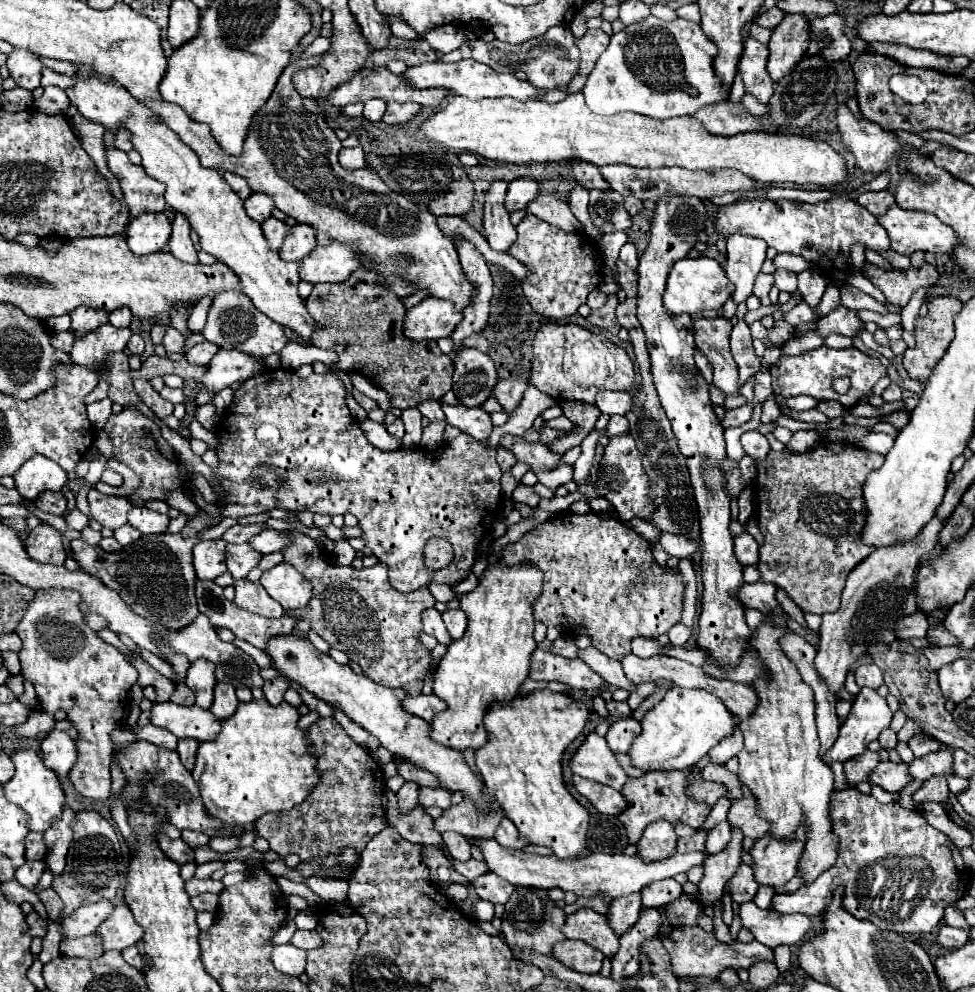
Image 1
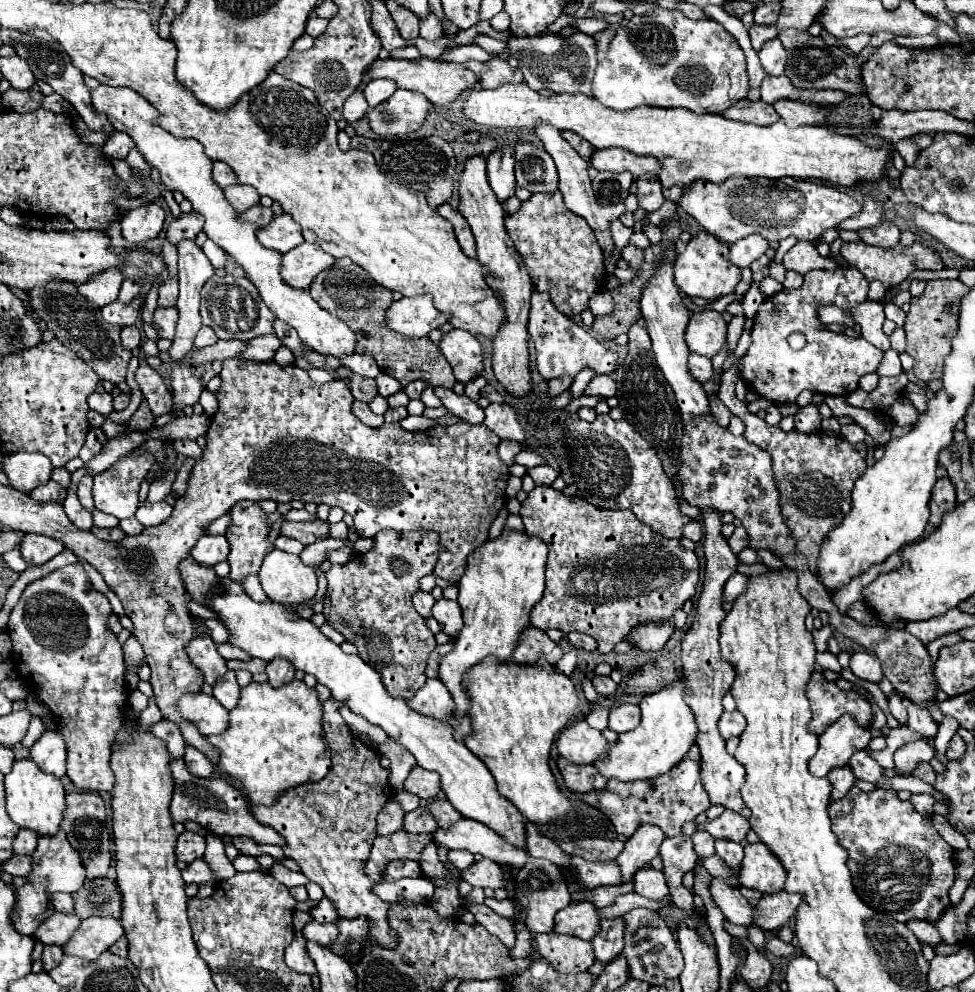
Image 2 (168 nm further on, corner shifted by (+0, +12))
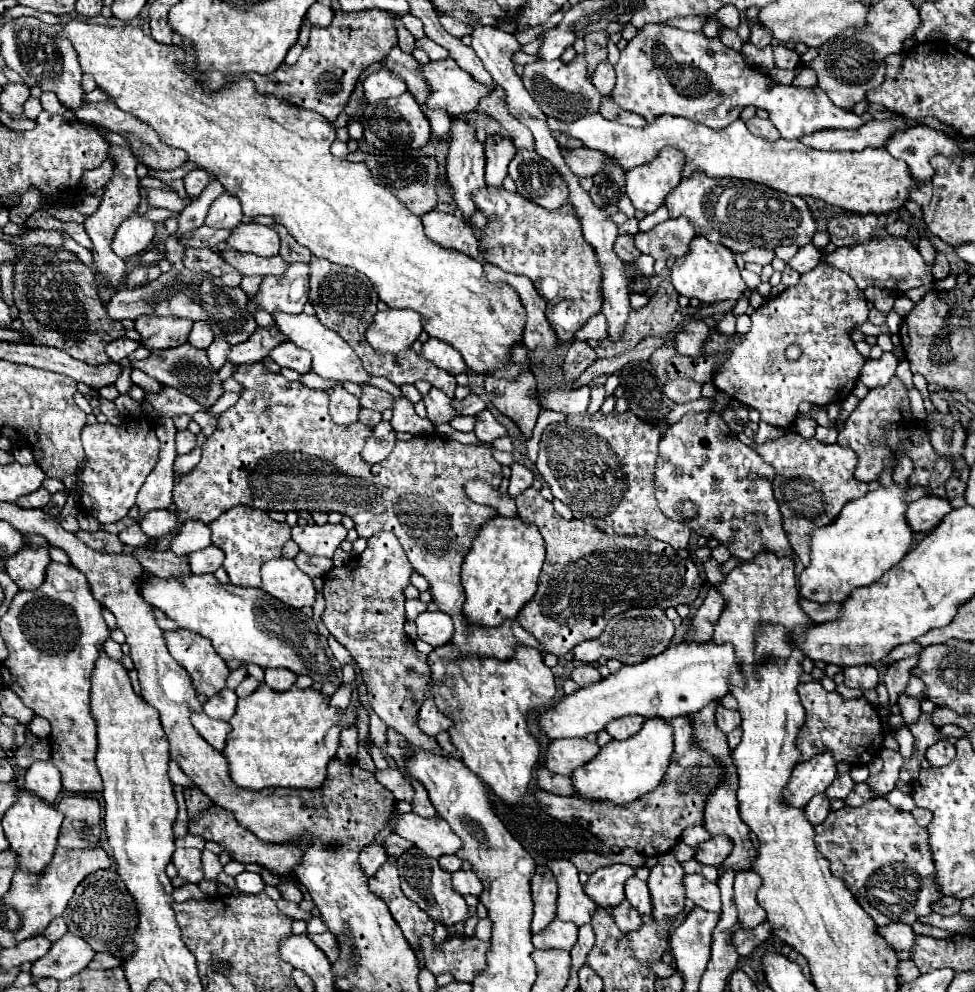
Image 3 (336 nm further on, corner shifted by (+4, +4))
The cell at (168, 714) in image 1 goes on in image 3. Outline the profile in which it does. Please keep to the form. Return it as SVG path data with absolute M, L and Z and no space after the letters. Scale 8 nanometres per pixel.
M195 712L195 714L193 714L193 722L195 722L195 726L197 726L197 732L199 732L217 752L223 752L227 734L231 732L231 724L229 724L229 722L215 720L215 718L209 718L205 712Z

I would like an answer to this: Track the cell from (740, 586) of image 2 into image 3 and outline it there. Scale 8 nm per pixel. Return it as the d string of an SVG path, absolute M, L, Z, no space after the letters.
M711 588L705 602L699 606L699 610L693 614L691 618L691 636L685 634L685 640L691 640L691 642L709 642L711 636L713 636L713 628L715 628L715 622L723 610L723 596Z

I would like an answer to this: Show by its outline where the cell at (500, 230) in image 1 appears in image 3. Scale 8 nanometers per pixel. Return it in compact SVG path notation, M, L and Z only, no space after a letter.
M493 134L487 136L485 140L485 156L487 156L487 166L485 166L485 182L487 186L501 188L503 178L507 176L507 166L513 160L517 148L513 142L505 136Z

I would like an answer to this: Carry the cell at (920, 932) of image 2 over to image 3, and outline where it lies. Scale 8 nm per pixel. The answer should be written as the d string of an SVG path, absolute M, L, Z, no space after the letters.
M887 924L883 928L877 928L877 932L895 948L899 960L911 958L911 944L915 942L915 932L907 924Z

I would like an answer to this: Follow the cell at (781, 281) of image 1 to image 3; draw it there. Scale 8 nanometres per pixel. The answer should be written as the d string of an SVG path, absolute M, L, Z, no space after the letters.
M807 244L807 246L799 248L799 252L789 260L789 266L793 270L797 270L799 274L803 274L803 272L813 270L817 264L821 264L821 260L823 260L821 250L815 248L813 244Z

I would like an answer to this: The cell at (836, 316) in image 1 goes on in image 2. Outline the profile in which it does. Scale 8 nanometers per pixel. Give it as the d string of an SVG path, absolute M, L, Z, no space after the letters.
M865 300L855 308L847 310L851 314L851 318L855 320L855 324L861 326L861 336L871 342L873 346L881 348L883 352L889 350L889 338L883 334L881 326L885 322L885 314L883 314L883 302L871 302Z

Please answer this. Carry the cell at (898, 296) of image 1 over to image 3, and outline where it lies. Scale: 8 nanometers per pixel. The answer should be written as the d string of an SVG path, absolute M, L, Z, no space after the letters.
M885 228L883 232L877 232L875 240L869 240L867 244L837 248L833 254L825 256L825 262L833 268L849 272L849 276L855 280L859 290L877 286L877 288L887 288L887 290L895 288L899 292L905 292L909 288L917 288L917 286L933 282L931 266L925 264L923 256L911 246L911 242L907 238L891 236Z

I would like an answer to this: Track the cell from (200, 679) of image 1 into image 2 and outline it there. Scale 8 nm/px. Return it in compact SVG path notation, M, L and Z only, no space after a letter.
M197 636L193 638L187 646L185 652L189 654L189 660L193 662L193 666L197 666L203 674L203 680L207 684L215 684L215 680L219 676L223 676L227 672L227 664L223 660L223 656L219 656L215 642L209 636Z

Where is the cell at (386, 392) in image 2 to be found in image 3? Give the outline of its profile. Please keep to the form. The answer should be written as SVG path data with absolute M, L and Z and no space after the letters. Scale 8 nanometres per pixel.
M397 398L390 423L395 432L409 432L413 436L431 436L435 426L427 418L419 418L407 398Z

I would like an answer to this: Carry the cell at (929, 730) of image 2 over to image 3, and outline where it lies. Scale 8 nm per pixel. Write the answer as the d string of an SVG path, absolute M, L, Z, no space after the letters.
M903 692L903 694L899 694L897 704L899 704L899 708L901 708L901 714L903 714L907 726L913 724L913 722L919 718L919 714L921 714L919 704L921 704L921 702L919 702L917 698L911 698L911 696L907 696L907 694Z

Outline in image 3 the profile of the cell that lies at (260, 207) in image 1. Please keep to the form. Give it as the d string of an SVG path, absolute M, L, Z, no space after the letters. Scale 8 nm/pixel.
M225 192L211 204L207 218L205 218L205 226L235 228L237 224L241 224L241 218L243 218L243 212L241 212L239 200L231 196L229 192Z

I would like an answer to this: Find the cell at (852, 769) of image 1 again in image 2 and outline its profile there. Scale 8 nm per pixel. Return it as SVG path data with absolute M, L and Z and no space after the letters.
M847 766L831 770L831 772L827 774L827 778L829 778L831 784L833 784L833 794L831 794L833 800L843 798L843 796L847 794L847 790L855 784L855 776L853 776L851 768L847 768Z

